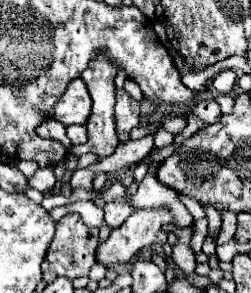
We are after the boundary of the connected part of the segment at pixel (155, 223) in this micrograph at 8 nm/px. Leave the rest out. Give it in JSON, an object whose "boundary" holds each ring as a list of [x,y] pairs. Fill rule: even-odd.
{"boundary":[[[164,206],[134,210],[132,216],[128,216],[120,228],[114,228],[108,240],[98,246],[96,260],[106,266],[128,262],[140,248],[164,242],[164,224],[174,224],[174,216]]]}

